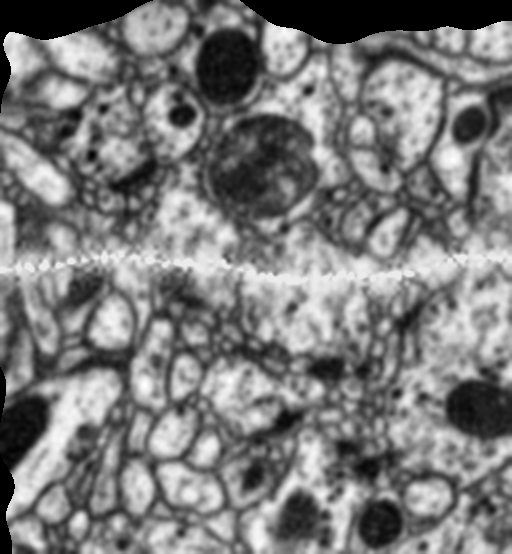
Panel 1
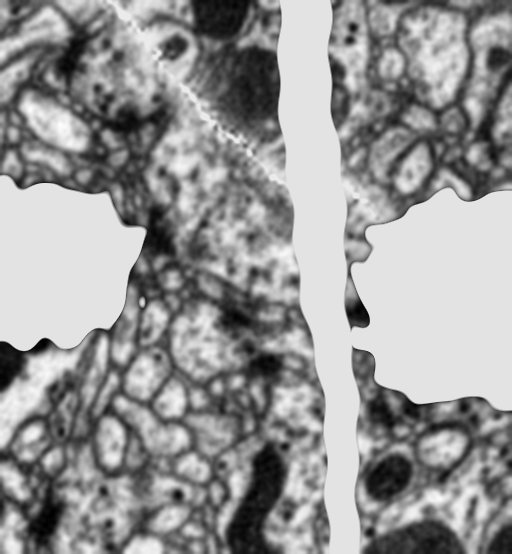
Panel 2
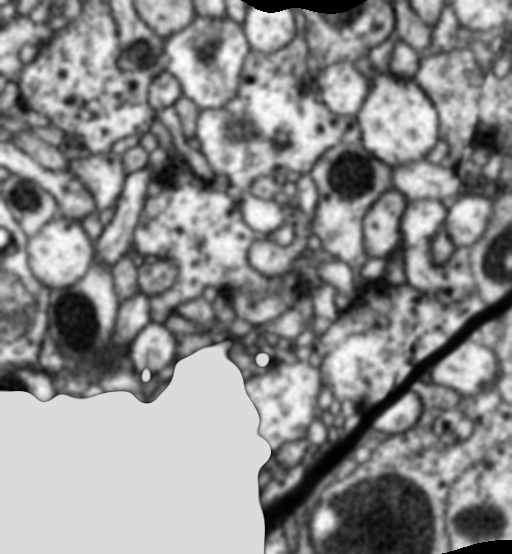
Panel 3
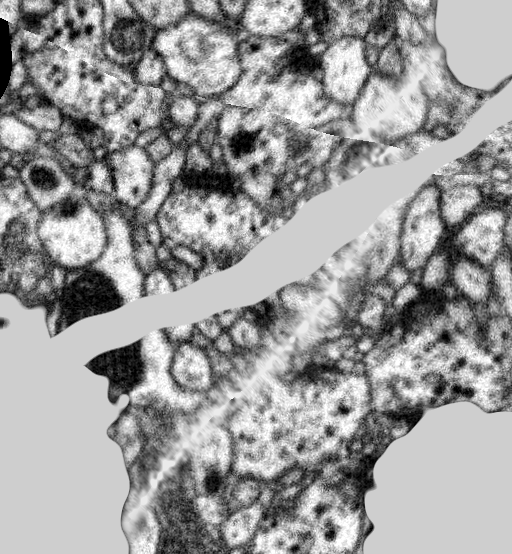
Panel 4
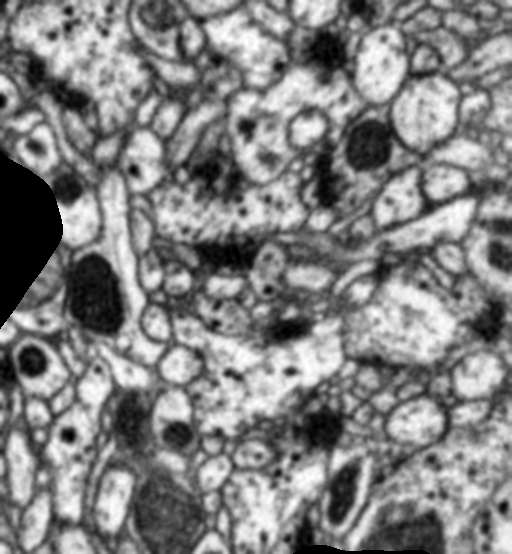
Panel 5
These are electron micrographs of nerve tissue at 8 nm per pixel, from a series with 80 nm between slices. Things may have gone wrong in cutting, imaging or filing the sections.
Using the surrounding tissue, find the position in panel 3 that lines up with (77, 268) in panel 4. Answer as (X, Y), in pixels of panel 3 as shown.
(61, 280)

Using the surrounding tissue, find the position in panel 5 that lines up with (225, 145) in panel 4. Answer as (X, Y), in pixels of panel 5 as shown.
(232, 129)

